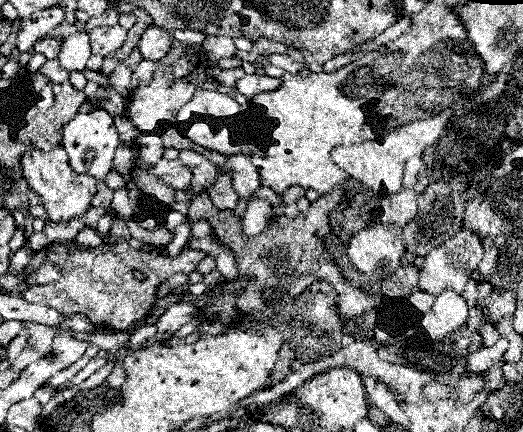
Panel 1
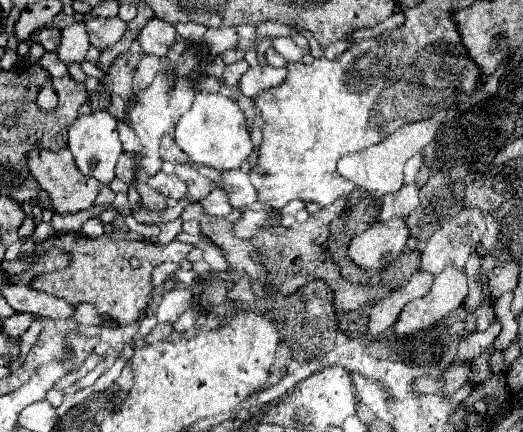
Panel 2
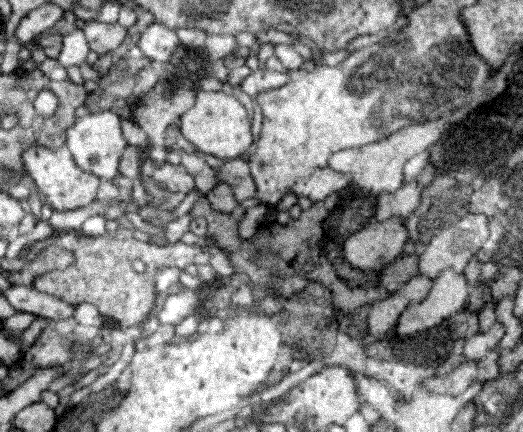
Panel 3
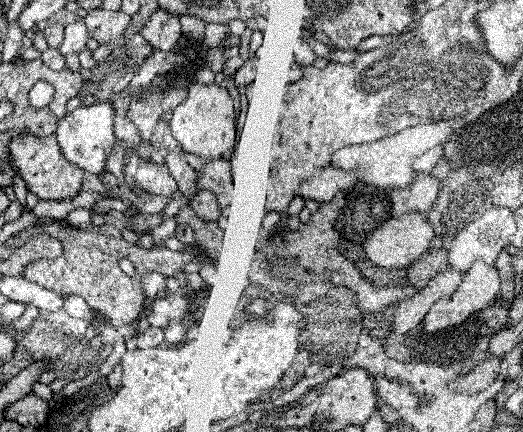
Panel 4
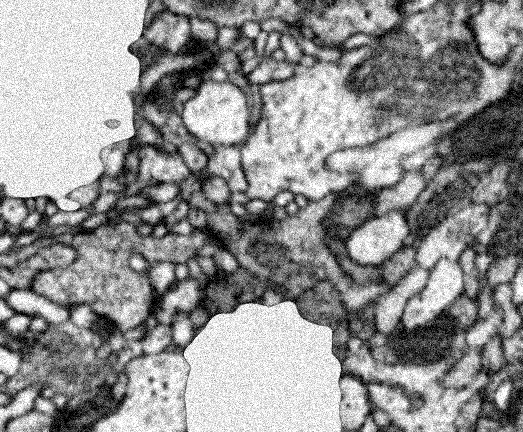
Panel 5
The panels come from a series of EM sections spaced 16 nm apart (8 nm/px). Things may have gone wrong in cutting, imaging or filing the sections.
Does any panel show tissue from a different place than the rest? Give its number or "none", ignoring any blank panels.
none

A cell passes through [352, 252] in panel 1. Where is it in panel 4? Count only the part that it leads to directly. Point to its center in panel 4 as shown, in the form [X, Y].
[404, 238]

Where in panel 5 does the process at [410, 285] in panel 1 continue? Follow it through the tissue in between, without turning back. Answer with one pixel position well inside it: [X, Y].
[404, 261]

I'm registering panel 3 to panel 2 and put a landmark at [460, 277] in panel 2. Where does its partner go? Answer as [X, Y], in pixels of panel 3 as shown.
[459, 283]

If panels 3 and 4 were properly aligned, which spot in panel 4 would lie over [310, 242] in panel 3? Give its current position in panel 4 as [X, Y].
[326, 247]

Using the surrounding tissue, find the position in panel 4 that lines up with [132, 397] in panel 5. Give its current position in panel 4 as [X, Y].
[128, 386]

